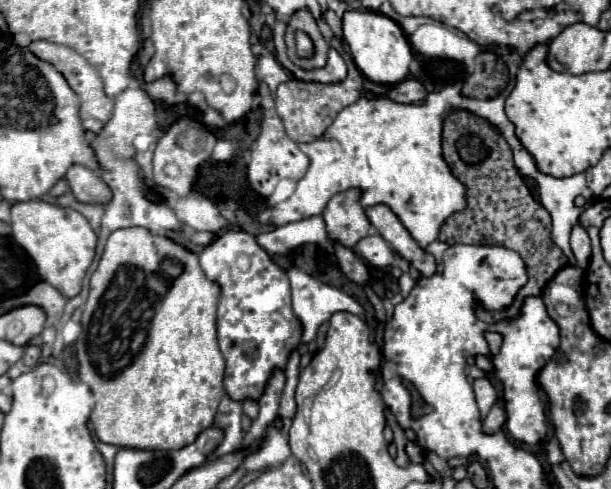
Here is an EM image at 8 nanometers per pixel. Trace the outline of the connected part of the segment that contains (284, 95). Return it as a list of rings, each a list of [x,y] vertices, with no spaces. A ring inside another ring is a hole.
[[[332,38],[332,46],[340,52],[340,56],[344,58],[344,62],[348,64],[348,76],[346,76],[346,80],[342,80],[338,84],[288,80],[288,82],[284,82],[284,84],[278,86],[278,92],[276,92],[276,112],[278,112],[280,120],[284,122],[286,134],[294,142],[312,142],[312,140],[320,138],[326,132],[326,128],[332,124],[332,120],[336,118],[336,114],[342,108],[346,108],[348,102],[356,102],[360,98],[360,92],[364,92],[362,90],[362,74],[358,72],[356,64],[352,62],[352,58],[346,52],[346,48],[336,38]]]

